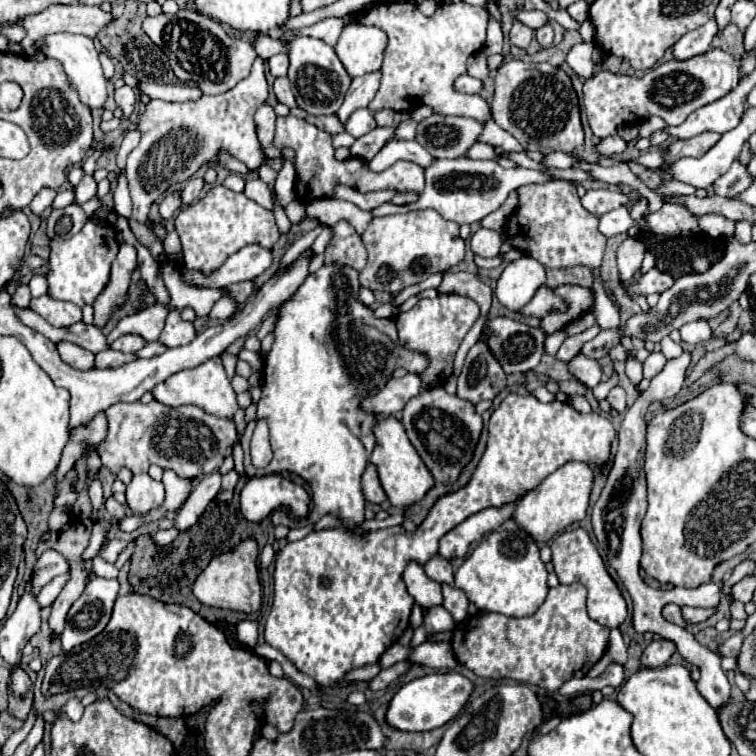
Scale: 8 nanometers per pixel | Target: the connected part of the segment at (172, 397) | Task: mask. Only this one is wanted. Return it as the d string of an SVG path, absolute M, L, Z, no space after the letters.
M211 357L205 363L191 367L191 369L183 369L173 373L171 377L167 377L163 383L155 385L151 389L153 397L169 407L181 407L181 405L197 405L201 409L205 409L211 415L219 415L219 417L233 417L237 407L237 399L235 399L235 391L225 375L221 357Z

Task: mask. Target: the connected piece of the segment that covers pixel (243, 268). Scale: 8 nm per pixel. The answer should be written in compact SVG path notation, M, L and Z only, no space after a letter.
M247 245L239 249L237 253L233 253L219 271L211 275L185 271L181 273L181 279L187 285L219 289L219 287L227 287L239 281L253 281L263 271L267 271L271 263L273 263L273 249L265 249L261 245Z

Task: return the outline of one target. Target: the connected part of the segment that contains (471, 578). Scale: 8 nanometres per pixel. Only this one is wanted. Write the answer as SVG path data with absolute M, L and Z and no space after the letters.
M523 529L491 531L455 573L455 587L465 591L481 611L507 617L527 617L547 597L547 569L539 557L539 547Z

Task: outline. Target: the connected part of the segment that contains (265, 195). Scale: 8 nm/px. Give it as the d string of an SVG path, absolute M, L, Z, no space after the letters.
M247 179L243 193L245 193L249 199L257 201L259 205L263 205L263 207L267 207L267 209L273 207L273 203L271 203L271 193L269 193L267 185L265 185L261 179Z

